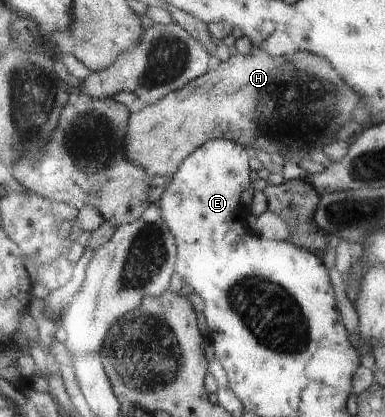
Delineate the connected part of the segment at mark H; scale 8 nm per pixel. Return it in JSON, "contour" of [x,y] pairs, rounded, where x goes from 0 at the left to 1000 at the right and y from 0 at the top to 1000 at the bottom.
{"contour":[[[660,110],[649,129],[618,127],[590,149],[561,151],[530,185],[439,225],[418,245],[351,257],[335,288],[330,374],[340,388],[371,398],[397,424],[449,424],[538,341],[597,333],[642,357],[657,360],[673,350],[701,369],[725,365],[756,388],[787,388],[808,381],[818,360],[839,362],[849,345],[875,338],[881,317],[917,290],[917,269],[935,254],[932,225],[896,192],[886,192],[881,168],[865,158],[865,149],[855,149],[855,139],[787,125],[751,134],[704,134],[688,115]]]}

